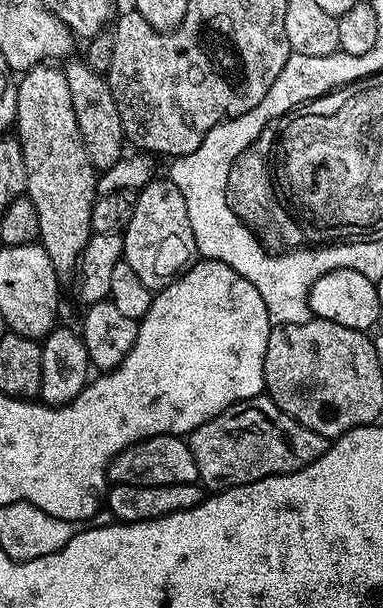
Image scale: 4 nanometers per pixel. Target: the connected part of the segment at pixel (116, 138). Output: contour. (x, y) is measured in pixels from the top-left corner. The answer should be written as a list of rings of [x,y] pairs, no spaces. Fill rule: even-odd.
[[[73,58],[66,64],[69,65],[64,65],[63,71],[67,78],[67,87],[71,90],[71,106],[75,106],[75,122],[79,122],[79,134],[94,169],[106,170],[121,160],[121,147],[126,147],[127,144],[123,122],[119,118],[119,106],[115,106],[108,79],[89,68],[84,59]]]

